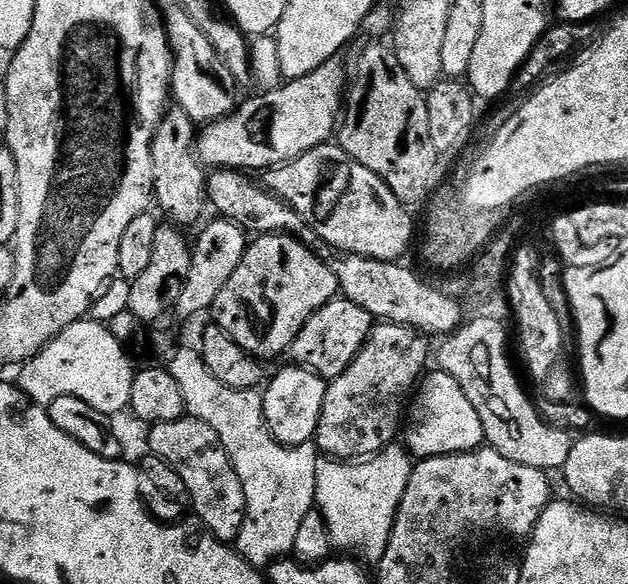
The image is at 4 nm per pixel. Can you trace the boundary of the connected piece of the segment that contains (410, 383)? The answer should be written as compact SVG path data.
M379 323L372 328L363 350L353 359L353 363L349 363L349 367L345 367L345 371L336 381L328 384L325 391L321 419L317 423L313 438L315 448L324 458L350 463L373 457L382 449L396 444L395 436L400 436L409 398L428 368L427 341L428 338L424 334L418 329L410 329L408 325Z

